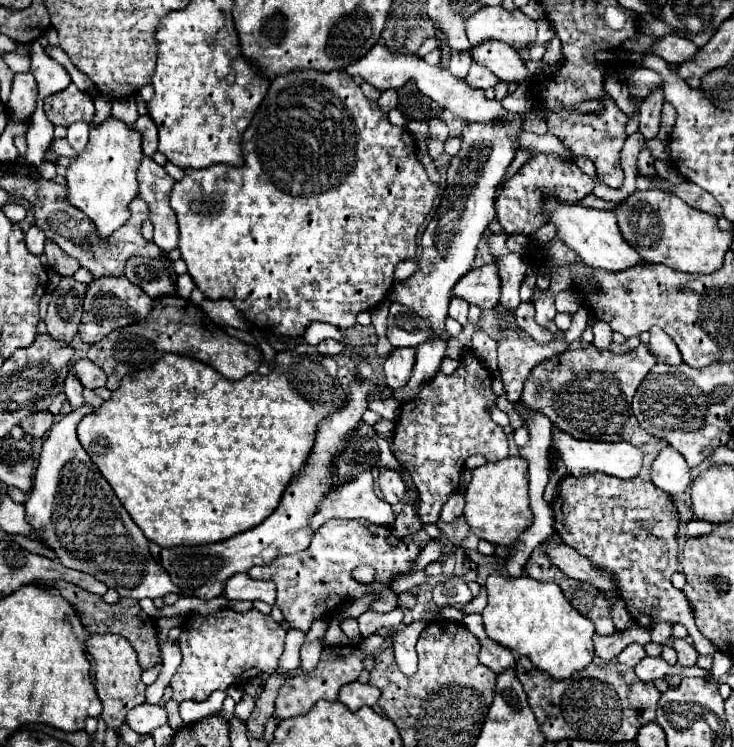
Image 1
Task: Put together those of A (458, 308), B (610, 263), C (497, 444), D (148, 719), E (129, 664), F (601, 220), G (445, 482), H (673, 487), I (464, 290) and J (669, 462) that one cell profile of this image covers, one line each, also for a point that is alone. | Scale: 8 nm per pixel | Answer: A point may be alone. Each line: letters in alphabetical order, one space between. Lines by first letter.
A
B F
C G
D
E
H J
I

